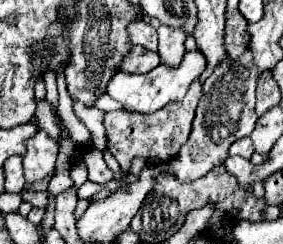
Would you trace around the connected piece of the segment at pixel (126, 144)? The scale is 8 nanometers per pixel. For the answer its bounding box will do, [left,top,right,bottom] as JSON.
[104,80,202,170]

